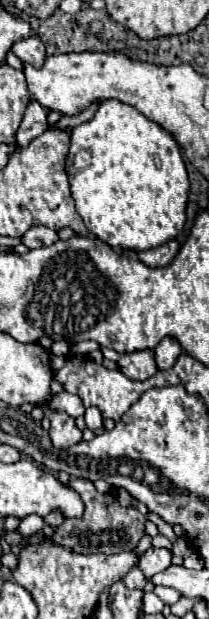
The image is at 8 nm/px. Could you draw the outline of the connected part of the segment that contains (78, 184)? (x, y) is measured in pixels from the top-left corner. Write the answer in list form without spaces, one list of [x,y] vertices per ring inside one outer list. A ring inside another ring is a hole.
[[[104,100],[90,122],[70,130],[70,190],[86,228],[122,250],[150,250],[184,228],[188,174],[178,142],[120,100]]]

